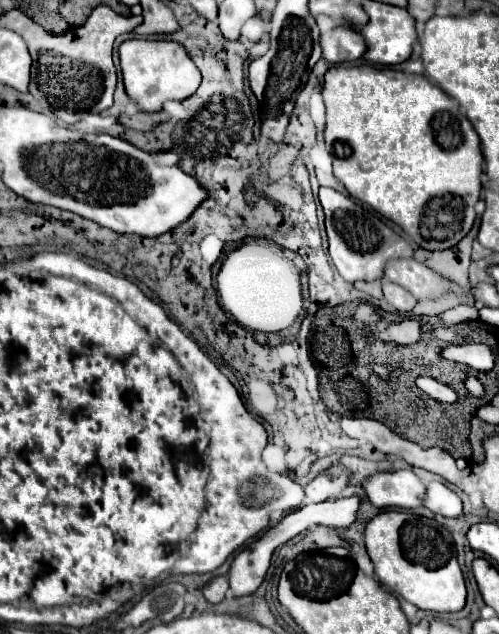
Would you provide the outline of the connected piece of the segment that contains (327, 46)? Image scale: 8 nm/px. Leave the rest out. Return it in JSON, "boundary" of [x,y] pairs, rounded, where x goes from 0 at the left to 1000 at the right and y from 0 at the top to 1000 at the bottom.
{"boundary":[[[673,43],[665,49],[645,52],[641,58],[645,87],[661,99],[705,99],[729,90],[737,71],[721,52],[709,52],[689,43]]]}

